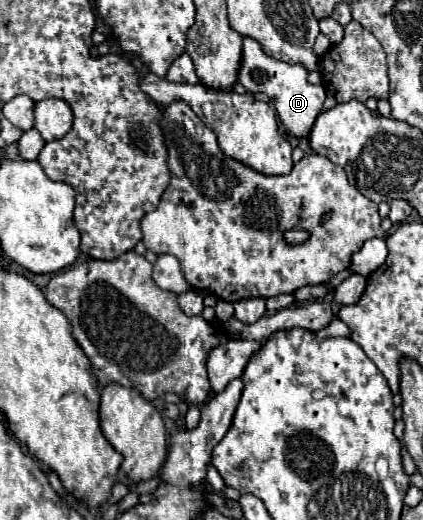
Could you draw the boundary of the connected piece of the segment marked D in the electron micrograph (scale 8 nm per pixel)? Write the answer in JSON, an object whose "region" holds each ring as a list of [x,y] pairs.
{"region":[[[251,37],[243,39],[243,55],[241,55],[239,71],[237,71],[237,81],[249,93],[265,93],[265,95],[269,95],[281,123],[295,137],[307,137],[309,135],[317,115],[321,113],[323,101],[327,97],[325,87],[323,85],[311,85],[307,81],[307,75],[309,75],[309,71],[303,65],[285,63],[281,59],[275,59],[269,53],[265,53],[261,43],[257,43],[255,39],[251,39]]]}

